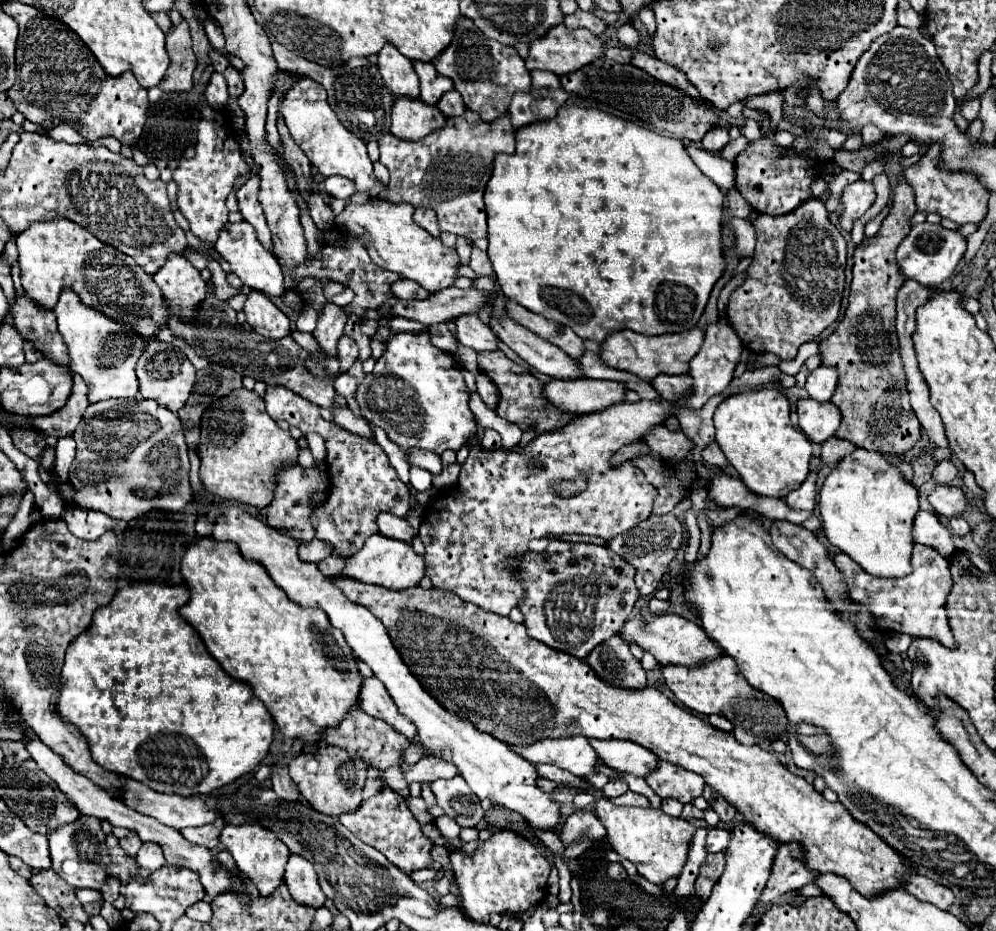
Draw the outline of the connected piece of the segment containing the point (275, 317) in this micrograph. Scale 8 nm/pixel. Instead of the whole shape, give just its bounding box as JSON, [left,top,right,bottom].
[243,291,291,339]

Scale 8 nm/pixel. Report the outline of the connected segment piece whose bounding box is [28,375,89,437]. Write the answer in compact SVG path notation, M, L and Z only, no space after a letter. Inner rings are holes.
M79 375L73 377L73 393L63 409L45 417L28 417L31 425L35 425L45 435L53 437L69 437L75 433L75 427L83 419L83 413L89 405L87 401L87 385L81 381Z

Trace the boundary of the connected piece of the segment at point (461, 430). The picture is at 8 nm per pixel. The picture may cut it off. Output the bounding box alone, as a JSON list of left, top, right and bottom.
[355,333,479,455]

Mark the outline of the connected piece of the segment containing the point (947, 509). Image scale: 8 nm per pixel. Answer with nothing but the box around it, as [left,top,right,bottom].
[929,487,967,517]

